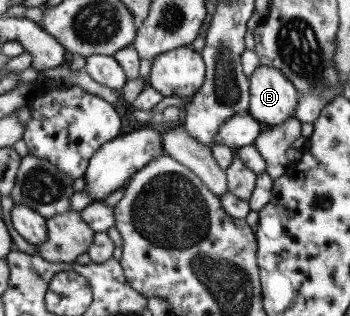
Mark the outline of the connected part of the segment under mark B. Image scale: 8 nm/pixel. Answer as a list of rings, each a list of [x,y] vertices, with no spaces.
[[[259,65],[247,80],[247,111],[256,121],[273,126],[293,117],[293,109],[299,94],[278,69]]]

